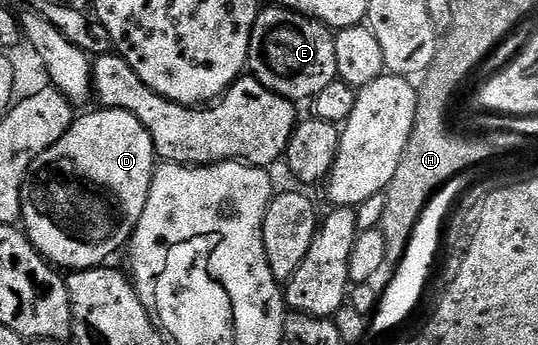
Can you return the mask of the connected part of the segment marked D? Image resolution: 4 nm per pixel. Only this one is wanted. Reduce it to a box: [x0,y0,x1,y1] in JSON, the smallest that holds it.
[20,107,158,271]

